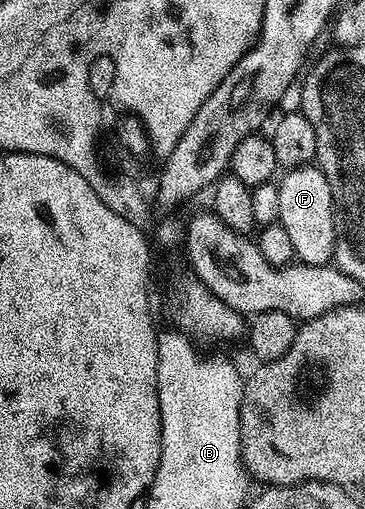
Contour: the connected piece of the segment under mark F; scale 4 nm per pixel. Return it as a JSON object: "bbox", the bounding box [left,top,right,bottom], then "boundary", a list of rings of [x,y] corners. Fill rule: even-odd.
{"bbox":[278,163,335,264],"boundary":[[[314,163],[282,173],[278,181],[281,194],[279,223],[293,241],[296,257],[305,264],[325,264],[335,254],[335,203],[325,174]]]}

